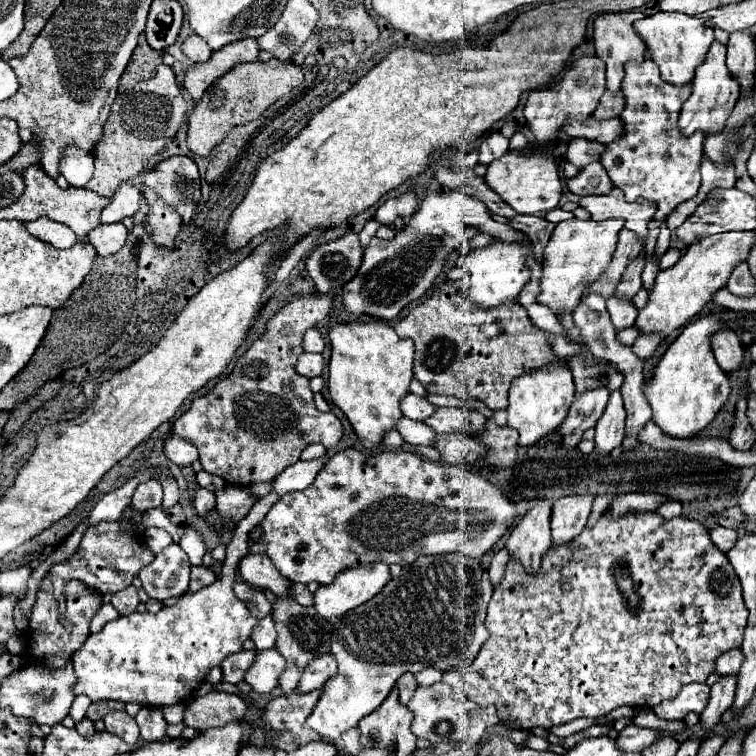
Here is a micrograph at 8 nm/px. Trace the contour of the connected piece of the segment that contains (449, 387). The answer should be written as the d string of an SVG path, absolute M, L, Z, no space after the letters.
M446 279L438 283L436 289L430 293L430 297L418 303L404 319L400 319L394 325L394 329L400 337L410 337L414 341L416 347L414 377L426 387L428 393L452 395L458 399L462 399L464 395L486 403L490 409L508 407L508 387L514 377L524 375L530 369L540 369L550 361L564 361L552 353L550 345L546 343L546 331L538 329L528 319L526 309L518 301L502 303L502 307L474 307L474 303L466 299L466 279L460 281Z

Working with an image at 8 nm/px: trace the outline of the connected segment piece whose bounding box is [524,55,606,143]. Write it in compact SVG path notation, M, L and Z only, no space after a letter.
M582 56L564 73L564 77L550 89L532 91L524 107L528 127L540 143L550 143L560 133L560 127L572 119L586 119L594 113L602 93L606 91L605 64L598 56Z

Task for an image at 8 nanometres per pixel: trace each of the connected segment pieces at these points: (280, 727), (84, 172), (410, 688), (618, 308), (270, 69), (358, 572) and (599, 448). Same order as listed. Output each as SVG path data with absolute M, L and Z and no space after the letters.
M320 691L310 693L290 693L272 699L262 713L264 731L276 733L272 745L284 751L292 751L306 743L323 741L322 737L306 727L306 719L318 701Z
M68 145L60 159L60 175L74 187L84 187L94 171L94 159L88 151L82 151L76 145Z
M404 673L404 675L400 675L396 687L398 687L398 691L400 691L400 703L402 703L402 705L408 705L408 701L410 701L410 697L414 695L418 683L416 683L416 679L414 679L412 673Z
M612 295L606 303L608 303L608 313L612 317L612 323L618 331L622 331L626 327L634 327L638 311L630 301L622 301L616 295Z
M270 59L238 63L238 67L232 67L226 75L222 75L222 79L214 81L214 85L206 89L202 99L194 105L192 113L188 115L188 149L194 155L208 155L228 135L232 127L254 121L282 95L290 93L292 89L298 89L302 81L302 67L290 61Z
M382 561L346 569L336 575L332 585L318 587L314 593L314 607L318 615L326 619L342 617L350 609L356 609L378 595L390 579L388 565Z
M614 391L610 395L608 407L604 415L596 423L596 453L608 455L614 447L618 447L624 439L624 421L626 421L626 411L622 405L622 395L620 391Z

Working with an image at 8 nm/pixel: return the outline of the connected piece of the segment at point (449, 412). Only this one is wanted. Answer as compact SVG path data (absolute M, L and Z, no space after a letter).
M442 407L436 409L436 413L424 423L436 433L452 433L452 431L466 431L470 425L470 417L468 411L464 411L462 407Z

